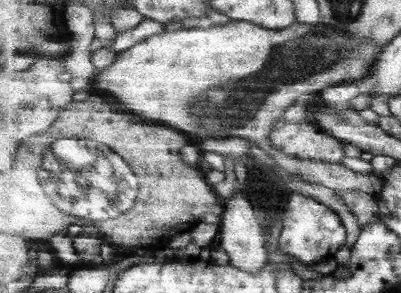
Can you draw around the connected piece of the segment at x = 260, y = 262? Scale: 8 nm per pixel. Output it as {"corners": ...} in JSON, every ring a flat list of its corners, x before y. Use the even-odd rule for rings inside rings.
{"corners":[[236,188,231,198,226,200,226,211,223,214,223,227,220,231,221,246,232,256,231,264,245,270,245,272,262,272,270,262,265,226,259,222,257,210,251,200,245,198,245,192]]}

